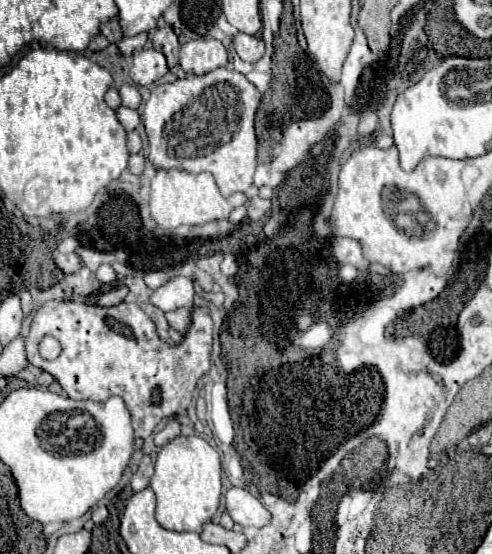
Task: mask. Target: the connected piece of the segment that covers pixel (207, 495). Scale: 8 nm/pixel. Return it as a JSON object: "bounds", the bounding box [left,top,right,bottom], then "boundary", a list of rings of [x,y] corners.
{"bounds":[149,435,221,531],"boundary":[[[179,435],[161,447],[155,461],[155,475],[149,485],[157,497],[155,519],[171,531],[201,531],[219,507],[221,465],[219,453],[201,437]]]}

